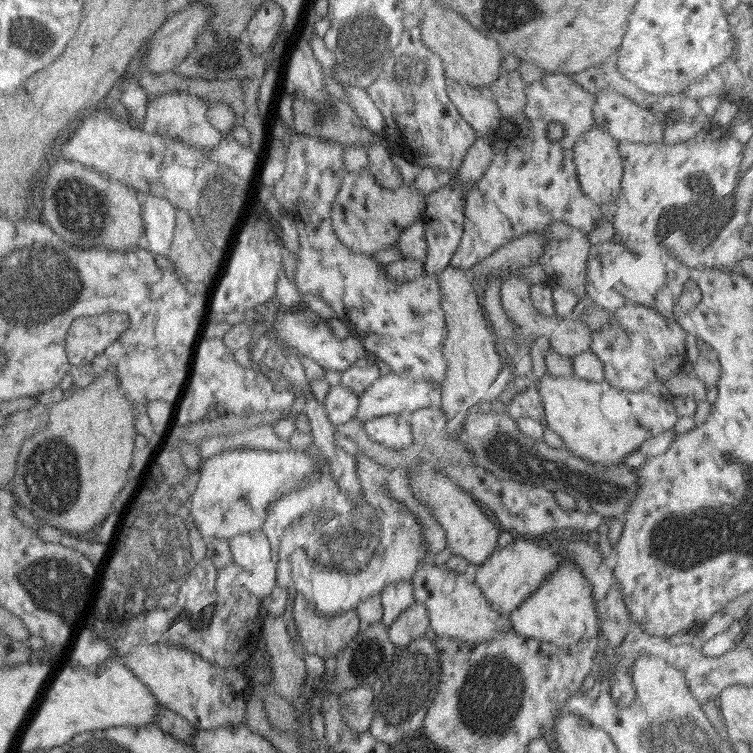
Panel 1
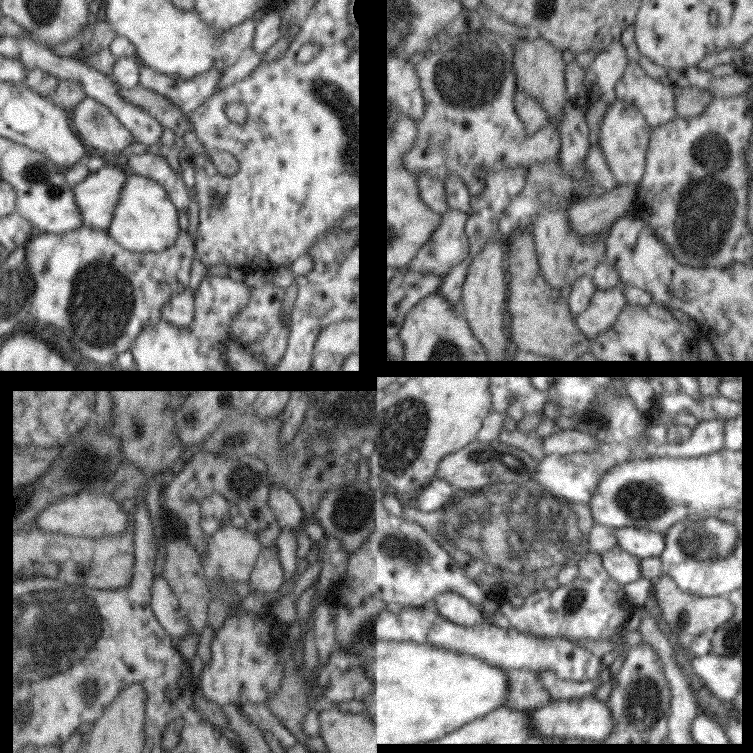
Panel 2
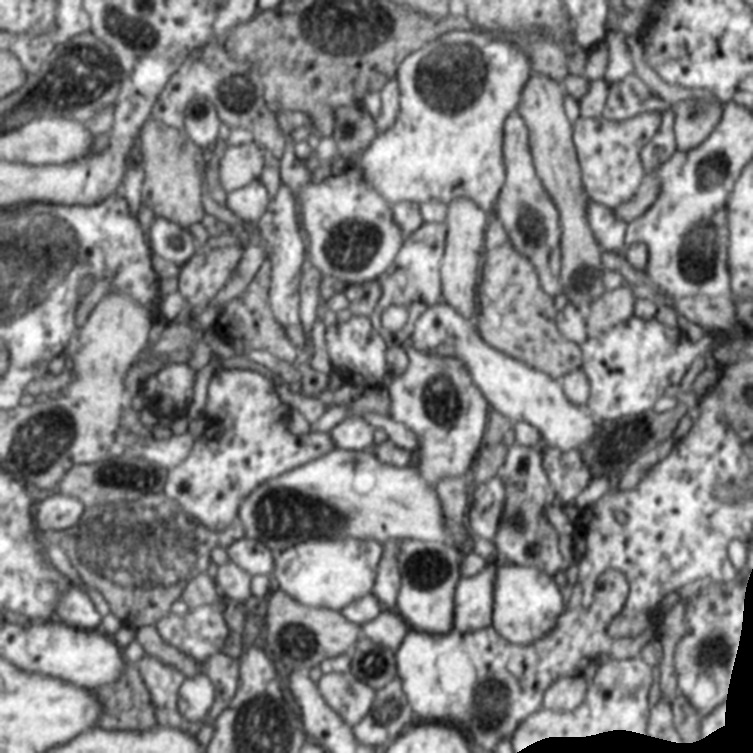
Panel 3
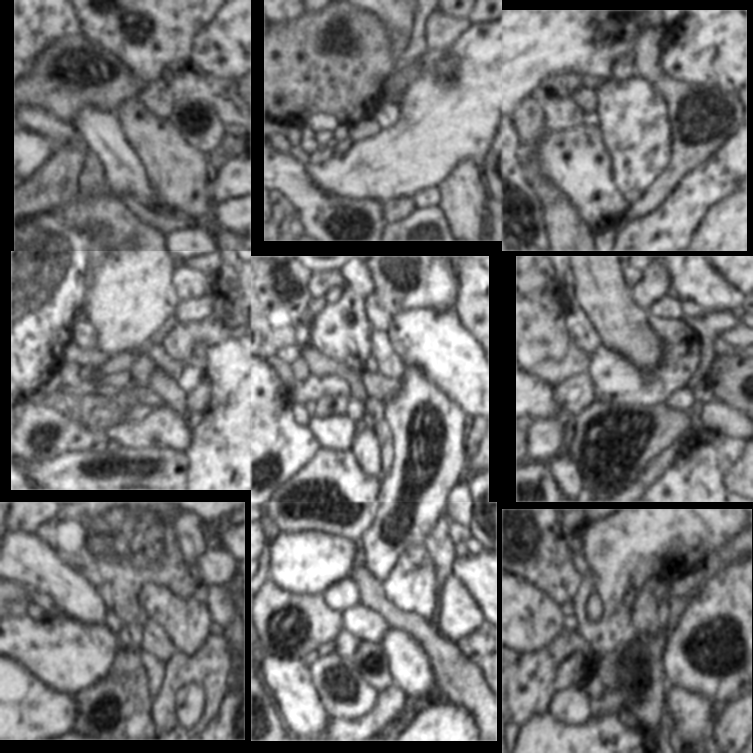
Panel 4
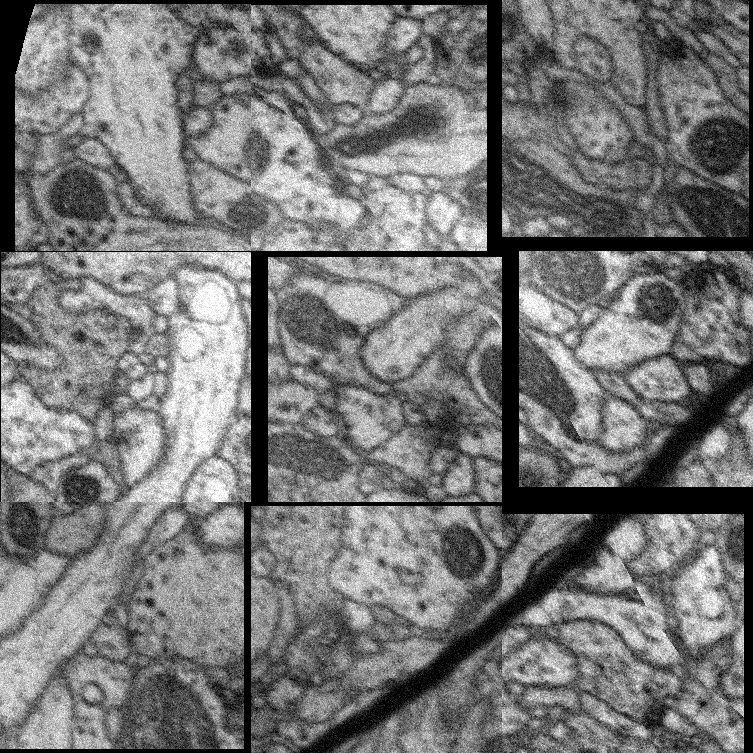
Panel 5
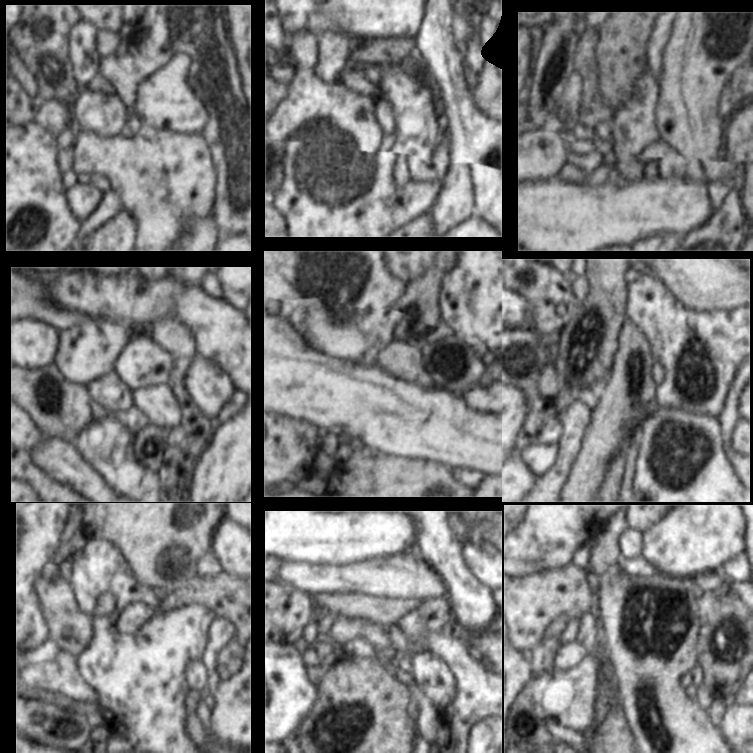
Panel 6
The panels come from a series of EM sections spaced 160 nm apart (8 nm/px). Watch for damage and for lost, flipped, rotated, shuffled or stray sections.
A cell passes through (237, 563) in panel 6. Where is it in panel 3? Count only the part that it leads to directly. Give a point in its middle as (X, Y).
(172, 243)

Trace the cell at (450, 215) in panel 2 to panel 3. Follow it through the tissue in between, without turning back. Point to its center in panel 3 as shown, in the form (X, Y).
(414, 281)

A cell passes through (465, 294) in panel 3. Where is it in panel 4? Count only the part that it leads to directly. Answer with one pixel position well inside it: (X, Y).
(463, 194)

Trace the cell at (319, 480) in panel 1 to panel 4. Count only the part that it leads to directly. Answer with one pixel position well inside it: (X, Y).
(306, 563)

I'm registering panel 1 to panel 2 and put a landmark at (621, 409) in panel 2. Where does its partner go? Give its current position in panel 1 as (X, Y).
(233, 404)

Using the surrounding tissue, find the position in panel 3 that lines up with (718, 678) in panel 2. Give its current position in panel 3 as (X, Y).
(345, 706)

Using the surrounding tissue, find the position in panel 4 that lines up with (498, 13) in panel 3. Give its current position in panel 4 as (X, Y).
(497, 2)

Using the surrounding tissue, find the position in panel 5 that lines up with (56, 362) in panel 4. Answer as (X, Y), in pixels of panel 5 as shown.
(282, 719)

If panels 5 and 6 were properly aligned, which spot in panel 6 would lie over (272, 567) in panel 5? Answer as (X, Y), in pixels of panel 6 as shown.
(206, 569)

